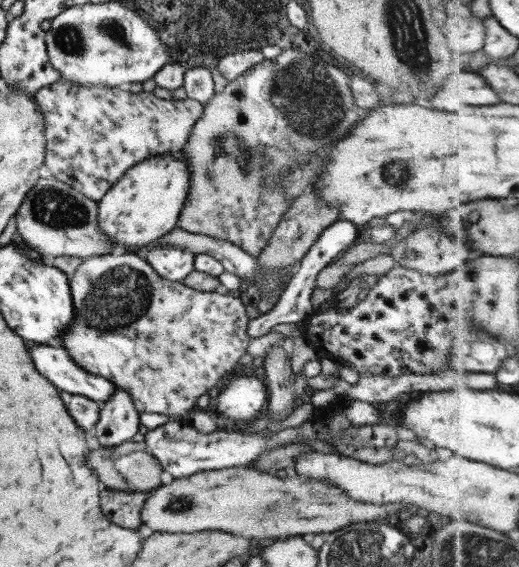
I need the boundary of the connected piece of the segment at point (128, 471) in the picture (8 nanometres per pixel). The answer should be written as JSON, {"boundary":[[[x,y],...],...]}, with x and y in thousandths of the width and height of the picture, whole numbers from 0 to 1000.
{"boundary":[[[241,778],[222,788],[187,788],[179,783],[162,815],[189,838],[189,847],[200,861],[241,868],[285,868],[312,854],[314,825],[308,813],[281,794],[276,778]]]}

